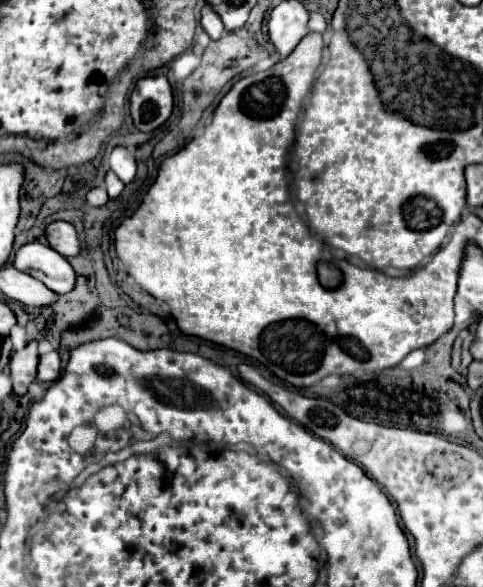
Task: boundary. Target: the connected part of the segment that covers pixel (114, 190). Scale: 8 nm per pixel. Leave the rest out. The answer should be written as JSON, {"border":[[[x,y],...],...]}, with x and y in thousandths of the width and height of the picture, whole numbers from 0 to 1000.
{"border":[[[232,290],[219,296],[215,310],[219,310],[219,324],[224,324],[224,334],[228,334],[228,337],[248,334],[248,327],[257,324],[257,310],[248,310]]]}

